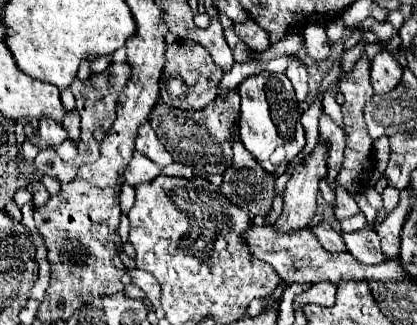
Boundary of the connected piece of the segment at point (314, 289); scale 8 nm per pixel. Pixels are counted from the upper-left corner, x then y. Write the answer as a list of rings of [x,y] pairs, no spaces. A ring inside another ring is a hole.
[[[320,282],[320,284],[312,284],[308,290],[304,290],[302,294],[298,294],[294,298],[294,308],[304,306],[304,304],[322,304],[322,306],[332,306],[336,296],[336,284],[332,282]]]

